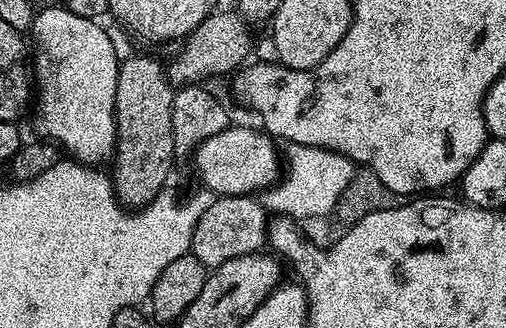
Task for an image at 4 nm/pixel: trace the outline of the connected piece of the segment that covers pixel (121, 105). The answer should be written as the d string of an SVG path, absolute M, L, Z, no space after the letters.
M131 57L120 64L115 103L115 166L109 169L120 206L142 207L164 192L171 164L177 161L173 139L174 98L175 89L164 62L155 57Z

